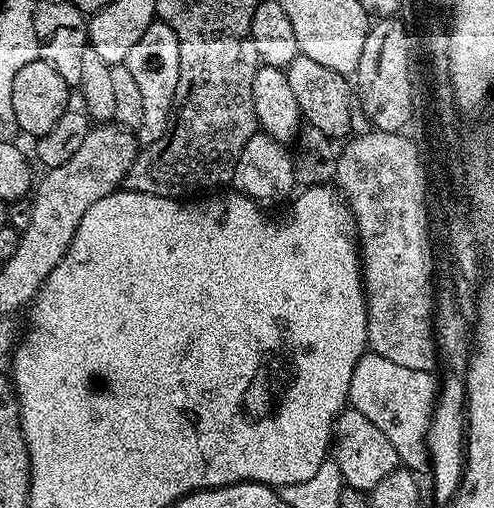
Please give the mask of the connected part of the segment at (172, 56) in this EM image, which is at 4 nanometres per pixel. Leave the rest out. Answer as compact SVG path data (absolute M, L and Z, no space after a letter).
M153 22L146 34L142 34L142 38L138 38L137 44L130 50L126 63L138 86L138 95L142 97L142 126L138 130L138 140L141 145L149 144L166 134L172 120L172 109L176 106L180 65L178 34L174 34L170 26Z

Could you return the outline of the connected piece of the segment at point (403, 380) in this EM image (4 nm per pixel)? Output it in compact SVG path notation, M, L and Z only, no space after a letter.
M368 350L358 366L354 366L348 399L351 407L370 418L370 422L374 422L374 426L386 434L403 467L409 468L418 478L428 478L432 475L432 465L429 463L427 436L437 393L438 380L433 373L397 366L387 358L382 358L382 354Z

